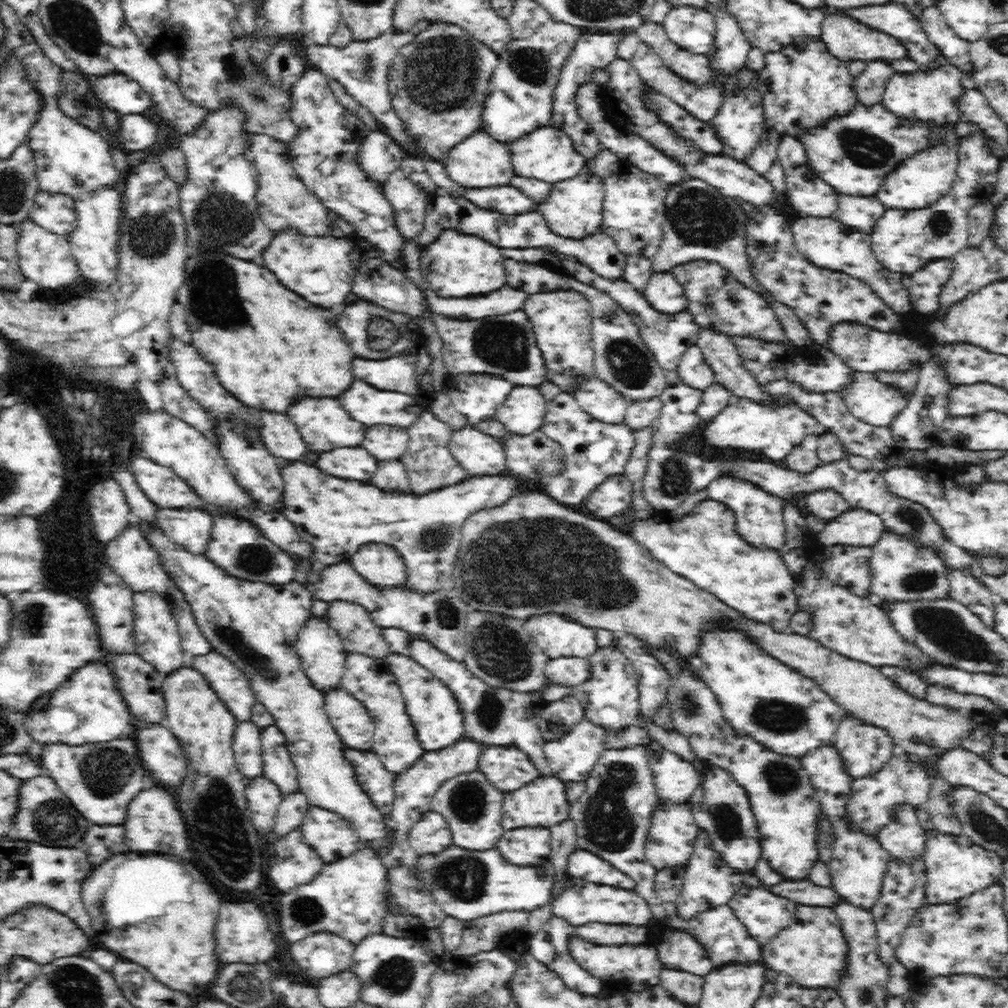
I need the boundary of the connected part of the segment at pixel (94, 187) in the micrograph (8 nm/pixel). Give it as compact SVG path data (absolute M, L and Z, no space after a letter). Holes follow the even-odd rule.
M44 100L40 120L28 132L30 148L35 152L39 192L84 200L104 188L116 188L123 182L122 174L114 165L104 139L96 130L88 130L84 123L78 124L74 119L62 114L62 110L58 110L56 106L58 104L50 104L50 100ZM66 122L70 126L64 126Z

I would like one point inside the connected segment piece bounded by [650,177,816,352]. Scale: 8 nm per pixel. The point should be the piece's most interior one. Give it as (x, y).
(702, 223)

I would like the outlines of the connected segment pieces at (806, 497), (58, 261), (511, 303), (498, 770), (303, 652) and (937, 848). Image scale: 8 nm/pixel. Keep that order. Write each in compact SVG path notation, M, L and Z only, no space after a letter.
M821 490L805 493L801 496L808 514L832 520L849 509L849 504L839 492L834 490Z
M31 216L21 220L18 224L20 231L17 250L19 267L24 277L46 288L60 288L64 284L68 286L79 280L80 271L78 271L68 238L48 231L36 223Z
M504 286L496 292L490 292L486 296L476 298L460 298L460 300L446 300L438 298L430 288L424 290L427 302L430 302L434 312L458 318L458 320L478 320L486 316L500 316L510 314L514 310L522 310L524 302L528 300L528 294L510 286Z
M487 746L478 763L478 770L504 794L520 791L526 784L541 778L532 760L512 746Z
M313 616L308 623L300 629L295 649L306 676L317 689L328 692L341 683L346 666L346 652L338 631L327 623L324 617Z
M934 828L927 832L923 862L927 870L925 895L930 904L950 904L985 889L1000 880L1003 859L977 844L964 834L951 835Z

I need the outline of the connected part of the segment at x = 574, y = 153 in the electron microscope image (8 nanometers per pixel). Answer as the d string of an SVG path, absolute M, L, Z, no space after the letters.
M546 125L525 134L516 142L512 142L510 149L516 174L530 179L538 178L550 184L572 178L587 167L588 159L576 150L570 135L554 125Z

